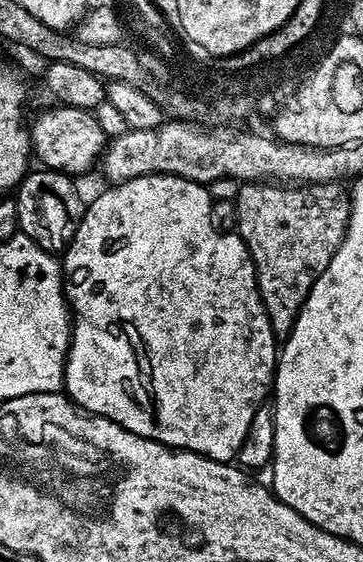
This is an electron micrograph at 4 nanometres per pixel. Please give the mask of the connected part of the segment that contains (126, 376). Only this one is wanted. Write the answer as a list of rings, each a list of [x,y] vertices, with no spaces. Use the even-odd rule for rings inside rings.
[[[153,173],[119,181],[107,188],[110,189],[103,190],[93,202],[85,205],[85,214],[81,216],[69,248],[63,253],[65,300],[71,310],[64,392],[82,411],[94,417],[111,419],[135,435],[158,441],[160,445],[168,445],[171,449],[186,449],[189,453],[198,453],[216,461],[232,462],[239,447],[243,447],[243,439],[247,439],[255,411],[260,405],[266,404],[270,396],[279,356],[279,341],[273,336],[271,323],[261,302],[257,272],[251,255],[238,233],[220,233],[217,230],[213,222],[215,202],[209,196],[208,188],[198,181],[177,177],[175,174]]]

